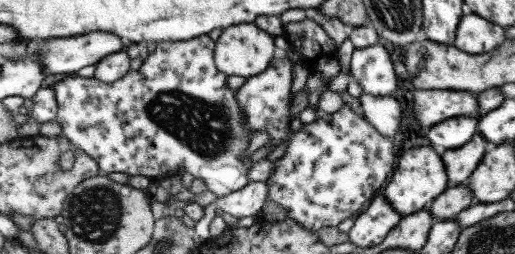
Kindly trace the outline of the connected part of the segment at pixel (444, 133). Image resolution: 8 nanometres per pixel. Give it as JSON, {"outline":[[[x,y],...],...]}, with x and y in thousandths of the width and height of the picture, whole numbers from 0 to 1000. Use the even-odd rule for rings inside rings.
{"outline":[[[893,457],[870,465],[831,508],[829,543],[852,606],[901,575],[928,520],[930,465]]]}

